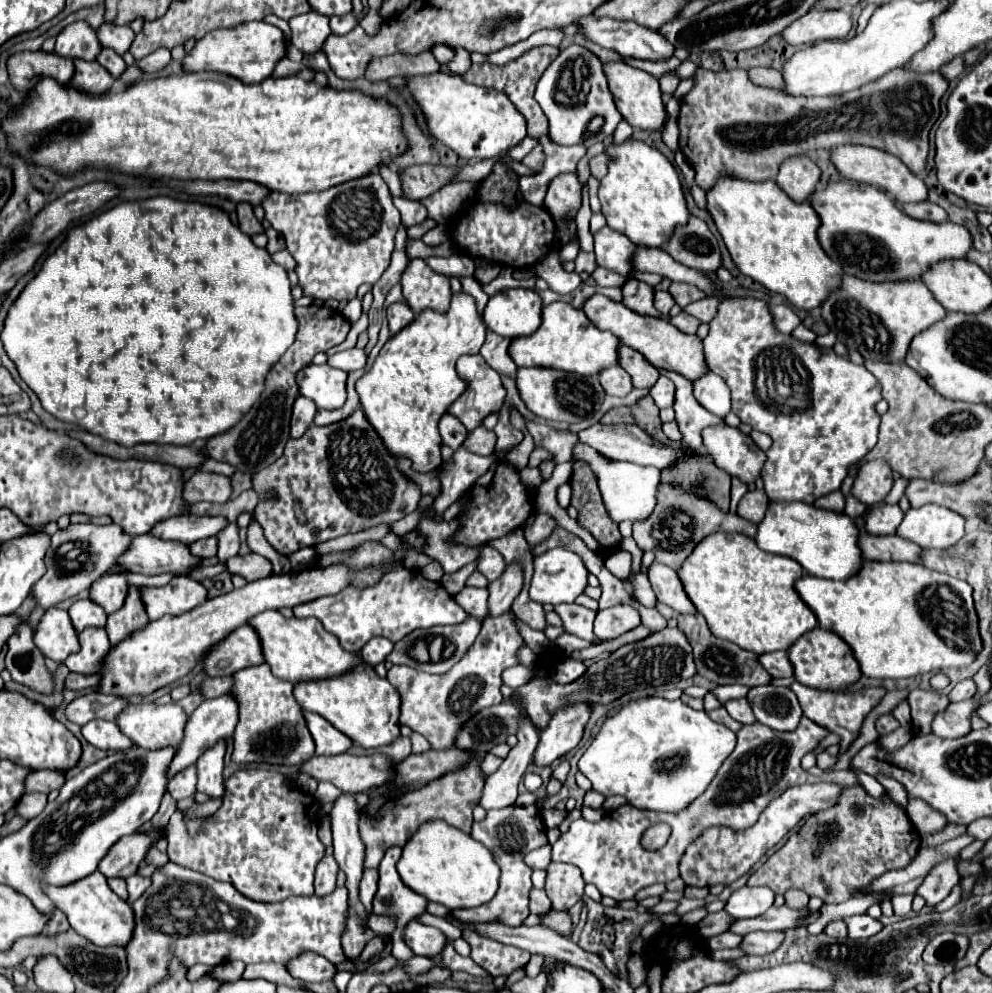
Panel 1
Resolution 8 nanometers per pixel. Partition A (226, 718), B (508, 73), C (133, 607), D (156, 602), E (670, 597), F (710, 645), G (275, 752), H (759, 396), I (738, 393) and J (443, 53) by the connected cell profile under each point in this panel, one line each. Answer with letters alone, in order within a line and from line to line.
A
B
C
D
E
F
G
H I
J

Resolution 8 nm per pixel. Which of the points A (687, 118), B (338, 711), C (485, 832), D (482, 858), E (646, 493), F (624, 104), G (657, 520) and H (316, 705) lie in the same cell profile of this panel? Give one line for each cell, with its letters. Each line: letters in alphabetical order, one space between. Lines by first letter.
A
B H
C
D
E
F
G

